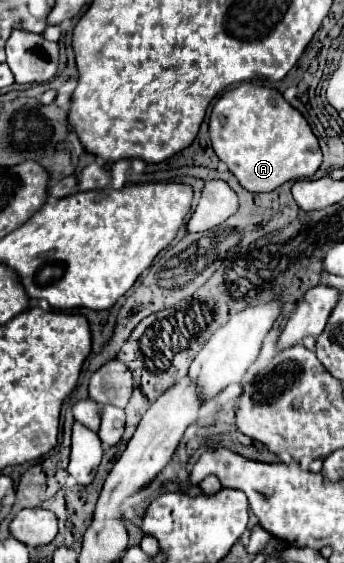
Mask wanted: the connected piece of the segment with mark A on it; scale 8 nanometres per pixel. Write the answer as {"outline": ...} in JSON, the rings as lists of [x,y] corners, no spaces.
{"outline":[[[244,82],[224,92],[212,106],[210,140],[216,156],[250,192],[272,192],[288,180],[310,178],[322,164],[322,152],[306,118],[278,90]]]}

